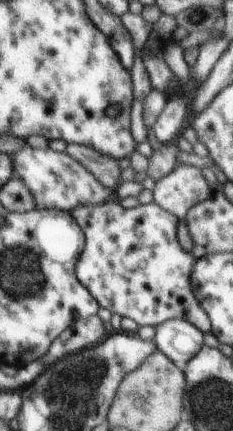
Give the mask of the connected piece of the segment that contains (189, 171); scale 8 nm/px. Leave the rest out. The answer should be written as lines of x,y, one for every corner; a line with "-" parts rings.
178,164
167,176
156,181
154,202
173,213
179,220
177,239
185,251
193,249
193,241
186,225
187,211
209,198
213,192
202,169

